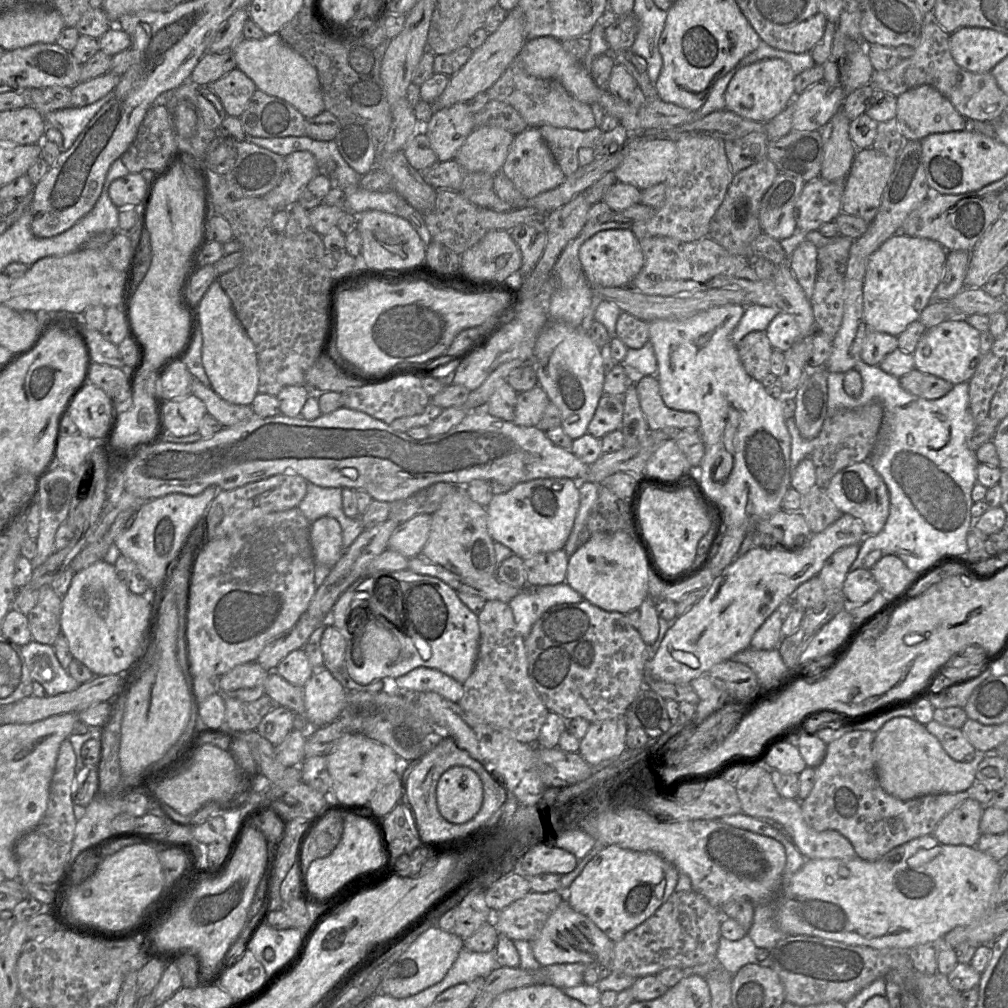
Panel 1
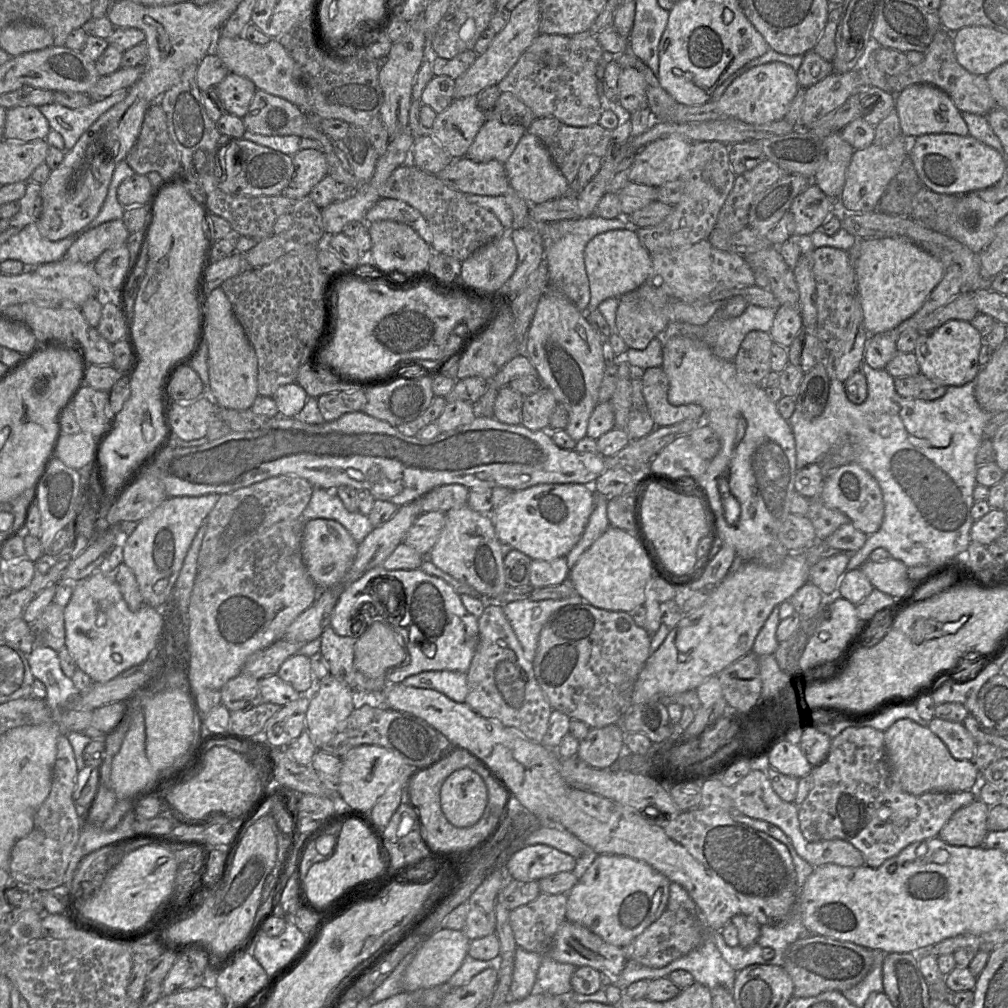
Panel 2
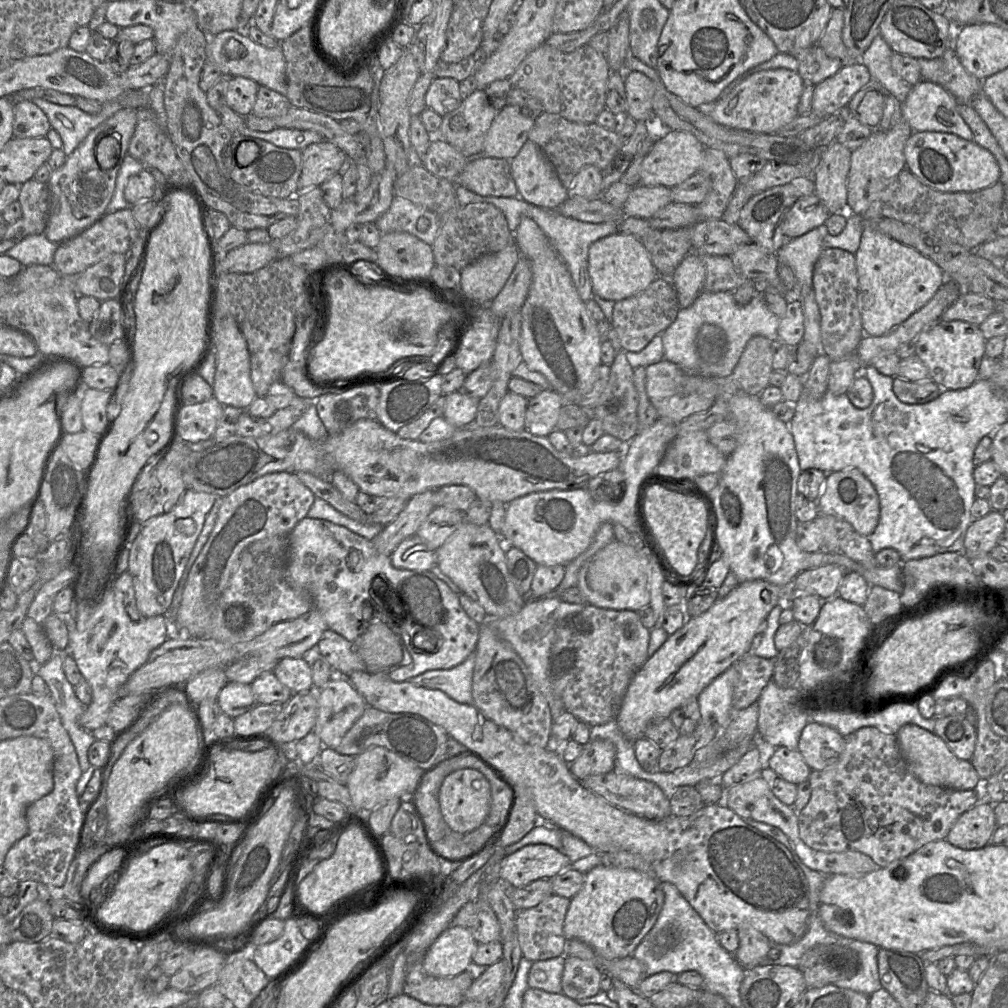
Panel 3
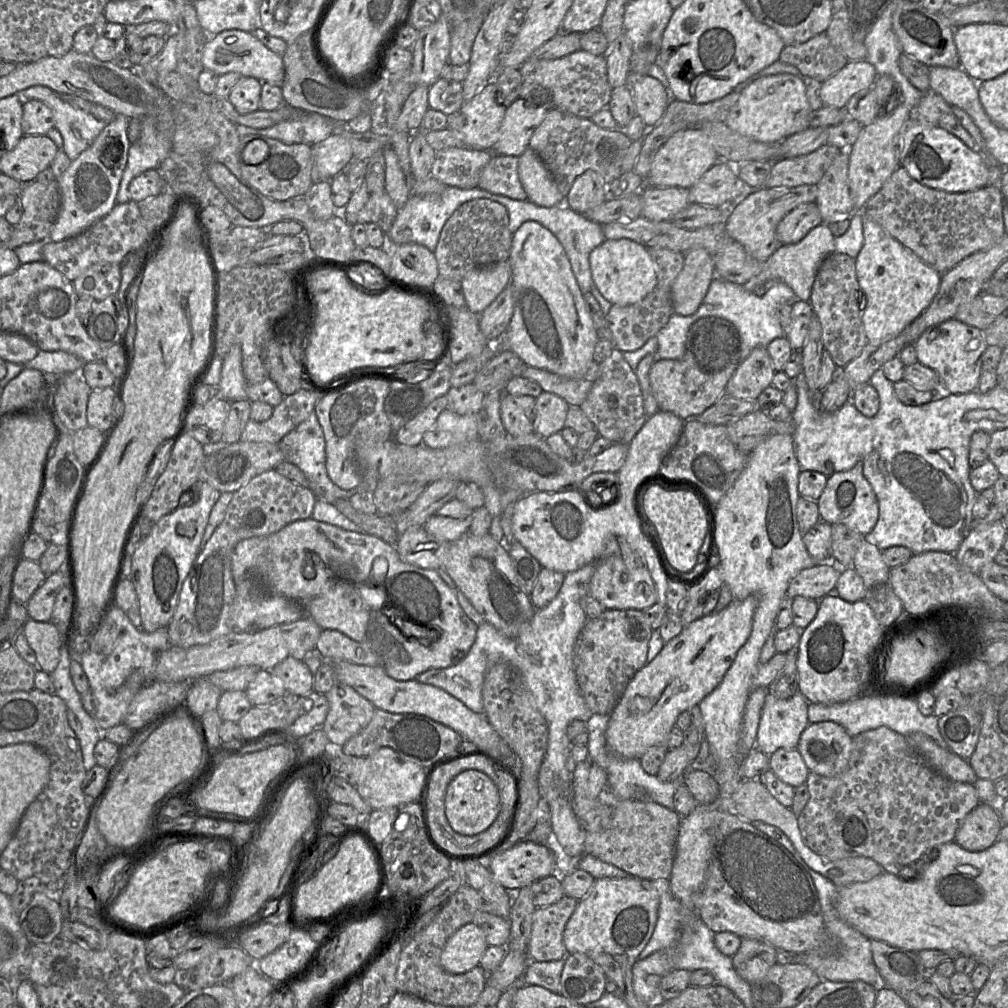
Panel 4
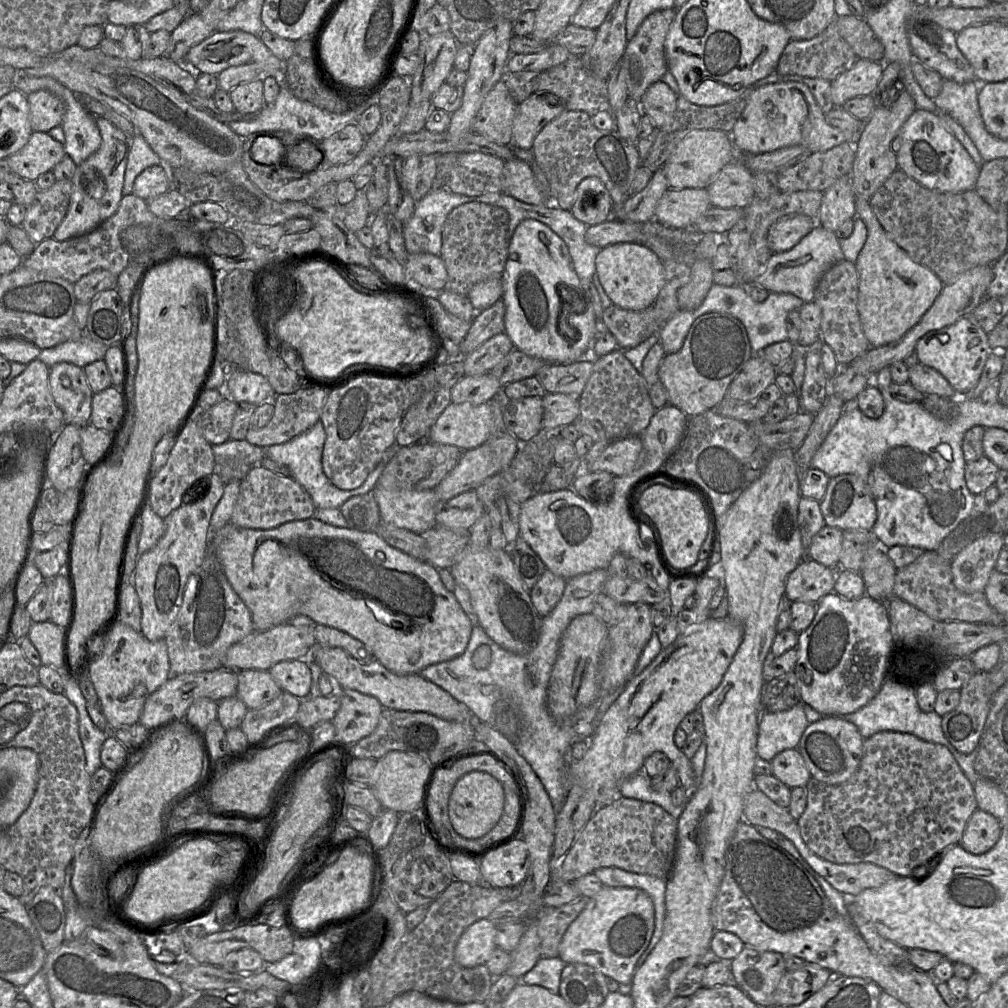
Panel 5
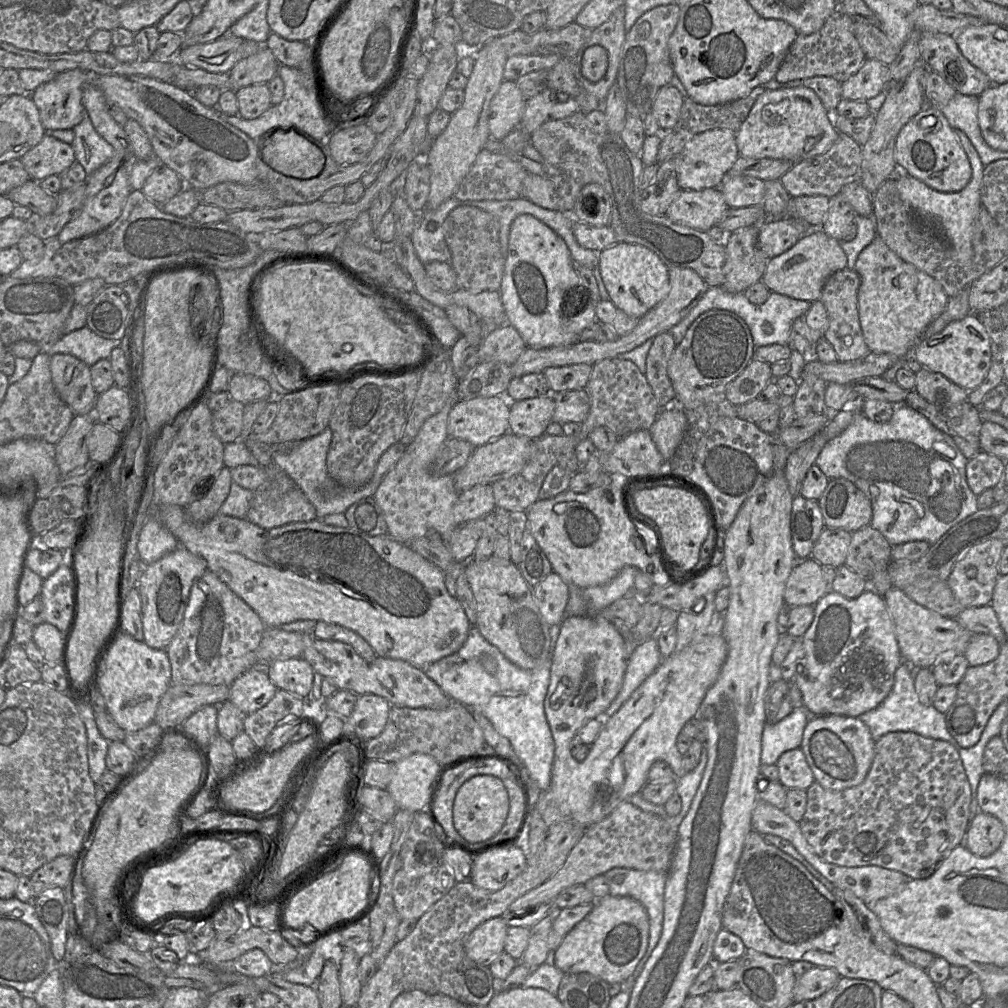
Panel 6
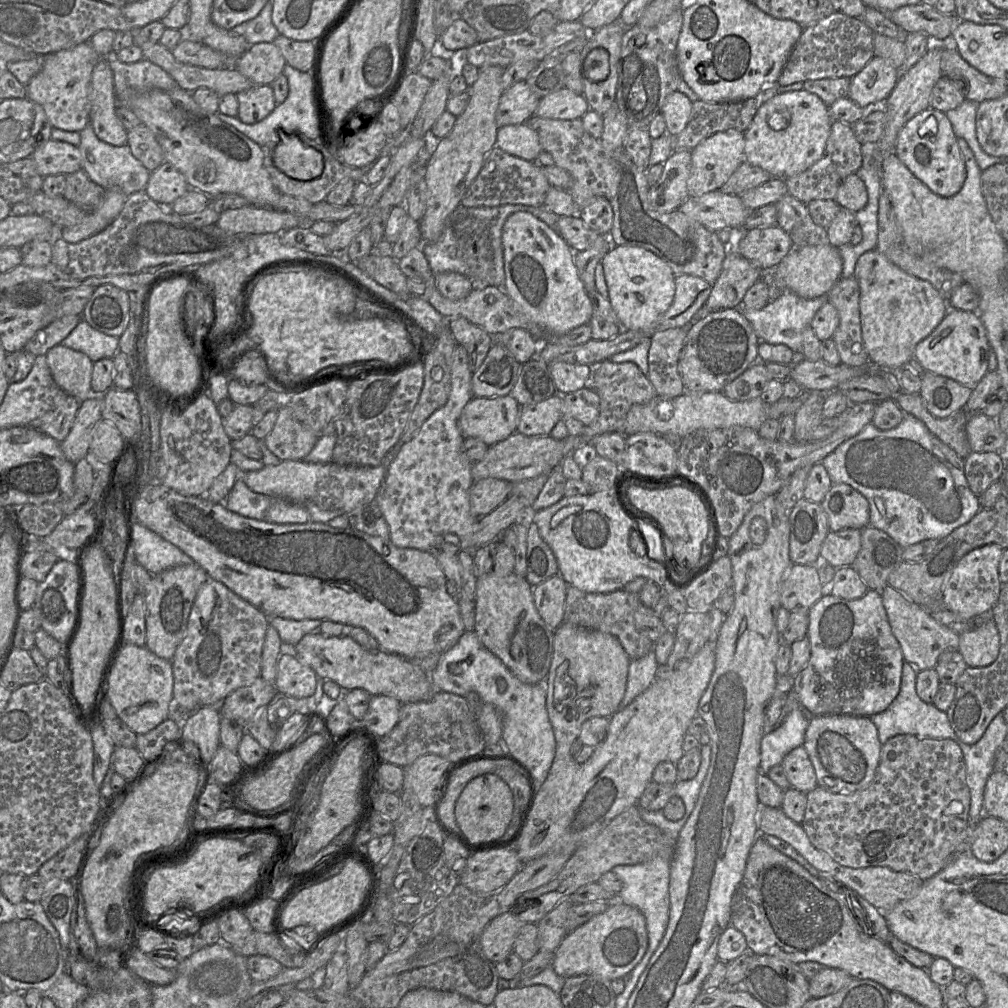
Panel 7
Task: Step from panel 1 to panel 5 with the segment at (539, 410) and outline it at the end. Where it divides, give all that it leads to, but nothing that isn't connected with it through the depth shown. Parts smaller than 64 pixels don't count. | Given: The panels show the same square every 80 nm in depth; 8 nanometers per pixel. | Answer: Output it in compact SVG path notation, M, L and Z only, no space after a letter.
M546 393L543 397L542 426L545 433L553 433L574 423L580 416L579 398L562 393Z

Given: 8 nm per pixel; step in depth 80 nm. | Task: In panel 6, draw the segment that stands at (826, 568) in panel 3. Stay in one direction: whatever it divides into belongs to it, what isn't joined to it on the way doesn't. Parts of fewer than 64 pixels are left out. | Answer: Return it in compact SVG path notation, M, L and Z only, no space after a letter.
M809 557L794 565L786 581L783 599L791 607L814 606L828 591L830 586L822 565Z

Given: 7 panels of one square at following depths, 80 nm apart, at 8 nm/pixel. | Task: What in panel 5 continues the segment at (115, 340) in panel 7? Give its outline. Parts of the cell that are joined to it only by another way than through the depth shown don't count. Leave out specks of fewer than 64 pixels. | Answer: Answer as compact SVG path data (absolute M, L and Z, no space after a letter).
M85 328L85 333L80 339L42 349L38 359L48 367L56 363L68 362L84 368L94 361L104 360L107 349L108 346L94 340Z

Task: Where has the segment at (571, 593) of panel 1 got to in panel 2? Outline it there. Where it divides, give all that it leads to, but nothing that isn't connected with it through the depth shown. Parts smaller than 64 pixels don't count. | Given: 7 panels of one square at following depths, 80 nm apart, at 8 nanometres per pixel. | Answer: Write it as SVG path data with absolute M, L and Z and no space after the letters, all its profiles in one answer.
M576 593L565 599L545 599L540 601L513 601L503 606L524 656L533 661L538 645L539 634L548 618L560 608L586 602Z

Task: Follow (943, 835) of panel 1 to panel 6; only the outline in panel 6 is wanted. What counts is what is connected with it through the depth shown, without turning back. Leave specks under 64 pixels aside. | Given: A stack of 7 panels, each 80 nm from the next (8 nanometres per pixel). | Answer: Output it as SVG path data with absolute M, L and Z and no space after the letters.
M978 812L969 822L963 845L975 856L986 858L999 849L1004 834L996 817Z

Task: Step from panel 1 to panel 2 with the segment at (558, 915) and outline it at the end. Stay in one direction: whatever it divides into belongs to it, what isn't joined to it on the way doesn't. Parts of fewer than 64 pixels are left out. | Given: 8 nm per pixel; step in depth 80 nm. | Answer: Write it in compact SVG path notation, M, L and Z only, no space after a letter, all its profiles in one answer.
M565 920L560 924L556 932L554 944L551 950L549 951L547 956L542 957L549 957L557 962L569 963L576 967L589 966L598 971L605 972L606 974L608 974L609 977L620 975L620 973L625 968L628 961L622 948L616 947L614 945L605 942L602 938L592 933L584 926L569 922L568 920Z

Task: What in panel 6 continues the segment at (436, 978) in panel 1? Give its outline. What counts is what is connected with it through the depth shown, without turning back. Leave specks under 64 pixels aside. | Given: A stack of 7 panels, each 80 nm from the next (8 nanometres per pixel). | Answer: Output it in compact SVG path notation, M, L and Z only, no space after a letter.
M501 917L490 918L466 938L465 951L475 962L489 966L503 951L508 925Z

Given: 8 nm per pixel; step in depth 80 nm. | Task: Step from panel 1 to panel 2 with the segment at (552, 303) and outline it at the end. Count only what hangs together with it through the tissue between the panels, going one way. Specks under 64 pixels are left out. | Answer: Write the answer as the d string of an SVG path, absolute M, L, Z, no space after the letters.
M594 215L575 220L559 220L531 225L535 226L539 230L543 239L544 258L548 263L548 289L563 295L579 311L586 313L590 301L590 286L584 263L584 249L587 243L596 235L611 230L625 229L629 225L623 217L617 219L605 219Z

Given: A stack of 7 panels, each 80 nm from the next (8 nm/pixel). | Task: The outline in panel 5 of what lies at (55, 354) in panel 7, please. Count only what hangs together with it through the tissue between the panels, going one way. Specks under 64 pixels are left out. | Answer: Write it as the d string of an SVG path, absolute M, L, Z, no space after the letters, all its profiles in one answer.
M60 362L50 367L50 389L57 406L64 414L65 424L79 427L90 423L94 392L82 367Z

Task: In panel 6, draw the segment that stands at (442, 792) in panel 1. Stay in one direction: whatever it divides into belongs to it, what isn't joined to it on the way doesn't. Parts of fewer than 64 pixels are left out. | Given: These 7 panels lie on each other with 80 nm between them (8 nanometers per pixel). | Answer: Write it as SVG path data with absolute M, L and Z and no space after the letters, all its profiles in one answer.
M475 775L458 789L453 803L453 825L462 842L479 845L490 840L503 827L509 812L508 792L502 782L493 775Z

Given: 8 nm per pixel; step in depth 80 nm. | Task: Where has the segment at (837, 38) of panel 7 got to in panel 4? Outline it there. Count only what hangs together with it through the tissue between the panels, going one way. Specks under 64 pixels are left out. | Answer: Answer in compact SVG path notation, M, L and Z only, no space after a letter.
M826 32L804 43L785 46L778 60L795 66L804 76L821 83L834 76L849 62L831 43Z

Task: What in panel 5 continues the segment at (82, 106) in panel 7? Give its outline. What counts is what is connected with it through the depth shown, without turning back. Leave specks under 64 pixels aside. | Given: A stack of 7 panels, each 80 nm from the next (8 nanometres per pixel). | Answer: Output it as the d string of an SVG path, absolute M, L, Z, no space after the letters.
M36 91L27 95L30 124L33 132L48 133L61 126L65 113L64 103L48 91Z

